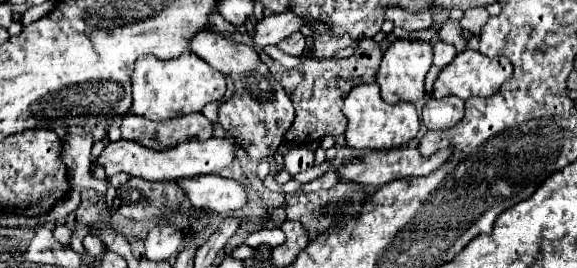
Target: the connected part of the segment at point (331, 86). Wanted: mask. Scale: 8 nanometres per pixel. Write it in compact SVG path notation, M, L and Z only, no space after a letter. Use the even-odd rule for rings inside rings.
M365 39L363 43L359 43L355 53L347 59L339 59L339 61L307 59L295 69L285 69L271 57L263 57L263 53L261 53L261 59L267 63L271 75L283 85L285 93L295 105L295 121L291 129L285 133L285 141L305 145L315 139L323 139L325 135L337 137L347 129L347 121L343 115L343 99L353 87L375 81L375 75L377 75L375 71L381 65L381 47L373 39Z

